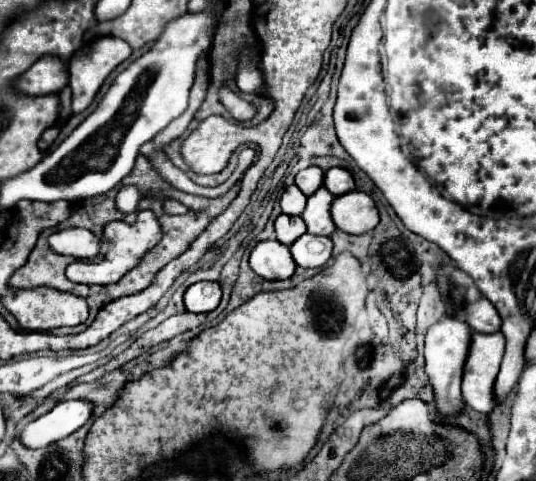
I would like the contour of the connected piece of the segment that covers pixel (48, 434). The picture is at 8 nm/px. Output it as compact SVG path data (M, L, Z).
M89 399L61 401L55 405L55 409L31 421L23 429L21 441L31 449L47 447L49 443L55 443L83 427L91 419L91 415L93 403L89 403Z

